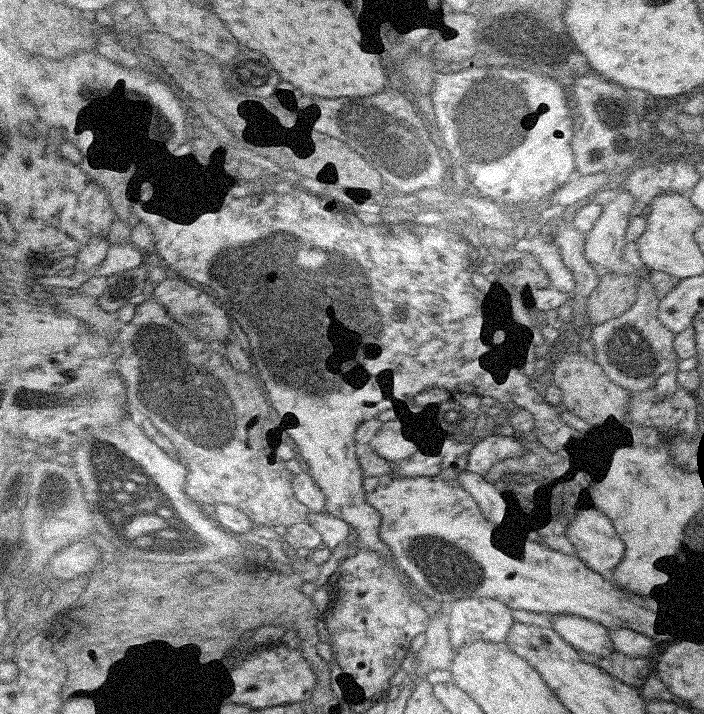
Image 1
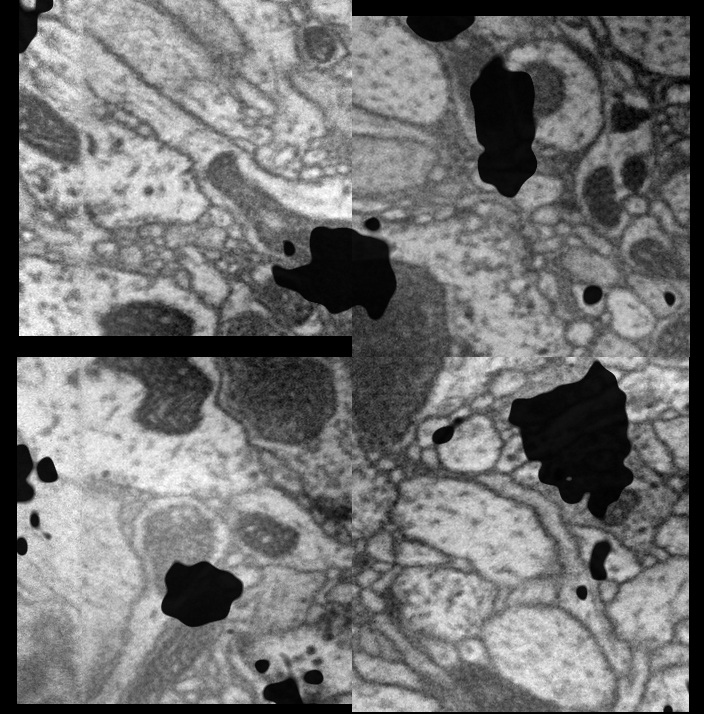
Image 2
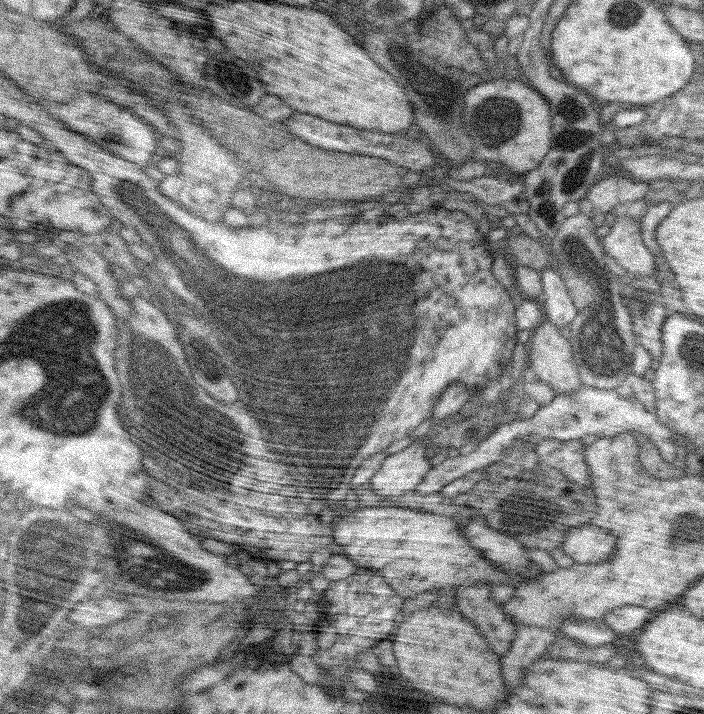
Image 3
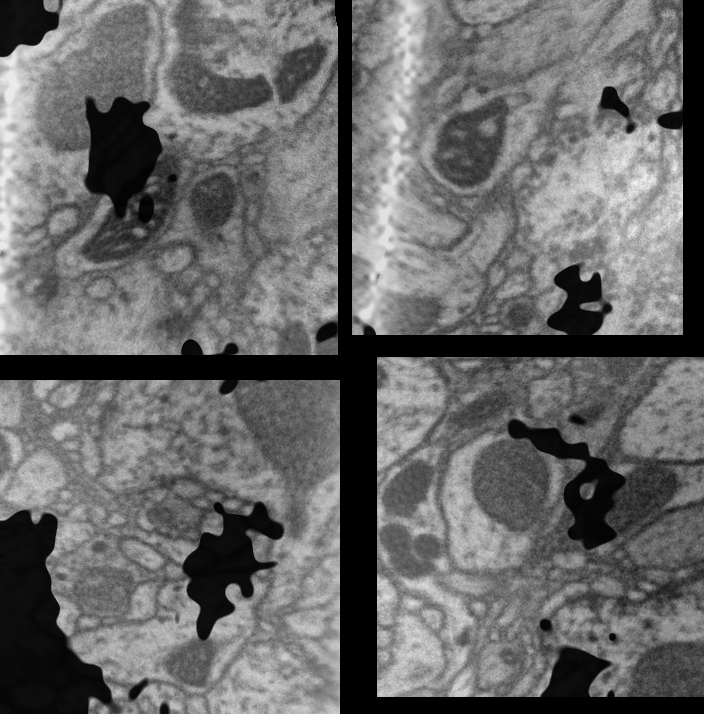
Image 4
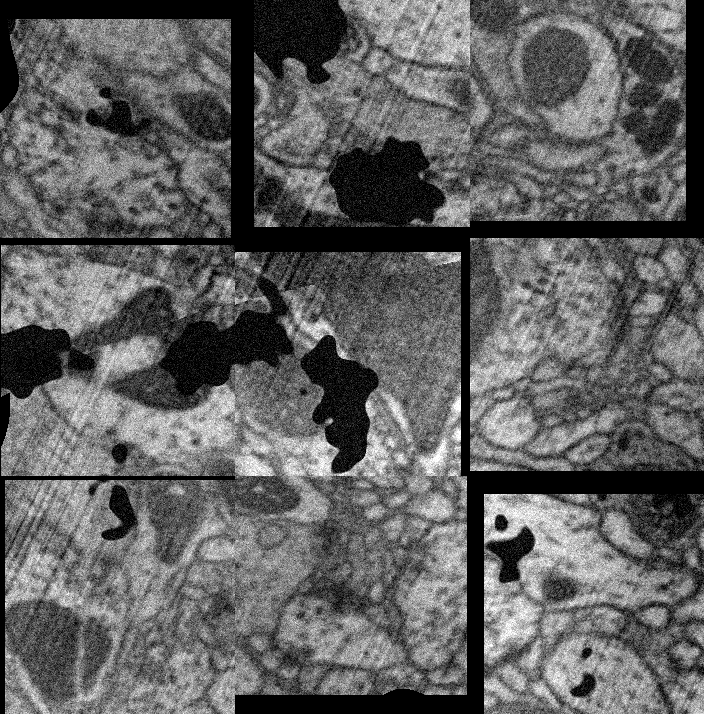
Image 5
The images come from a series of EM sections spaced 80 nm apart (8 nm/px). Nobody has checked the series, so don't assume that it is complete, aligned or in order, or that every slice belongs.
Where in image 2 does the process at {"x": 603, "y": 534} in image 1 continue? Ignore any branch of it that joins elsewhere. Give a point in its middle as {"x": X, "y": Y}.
{"x": 680, "y": 536}

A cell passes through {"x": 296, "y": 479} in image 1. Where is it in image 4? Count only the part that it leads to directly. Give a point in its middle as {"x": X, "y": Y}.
{"x": 320, "y": 583}

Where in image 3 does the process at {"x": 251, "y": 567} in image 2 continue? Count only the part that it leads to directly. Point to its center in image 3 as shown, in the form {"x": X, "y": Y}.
{"x": 90, "y": 613}

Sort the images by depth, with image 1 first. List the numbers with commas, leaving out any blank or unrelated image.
1, 4, 5, 3, 2

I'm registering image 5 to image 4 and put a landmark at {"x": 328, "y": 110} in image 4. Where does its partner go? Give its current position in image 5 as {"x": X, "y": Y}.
{"x": 38, "y": 401}

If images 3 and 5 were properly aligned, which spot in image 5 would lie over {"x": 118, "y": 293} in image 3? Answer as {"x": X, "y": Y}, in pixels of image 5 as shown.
{"x": 199, "y": 274}

